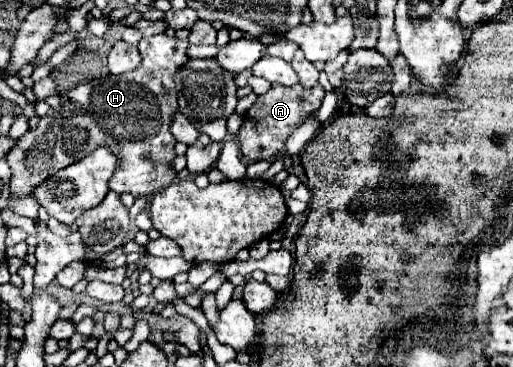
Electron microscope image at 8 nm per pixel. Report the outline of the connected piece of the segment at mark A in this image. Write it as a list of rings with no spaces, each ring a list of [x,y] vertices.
[[[273,84],[273,88],[259,96],[257,102],[251,106],[253,108],[253,118],[247,116],[245,124],[239,132],[239,136],[235,138],[243,158],[247,158],[249,162],[257,162],[257,160],[275,160],[279,156],[283,156],[283,144],[289,138],[289,134],[301,124],[301,120],[317,110],[321,106],[321,100],[325,96],[325,90],[321,84],[315,84],[313,88],[305,88],[301,84],[295,86],[281,86],[281,84]]]

